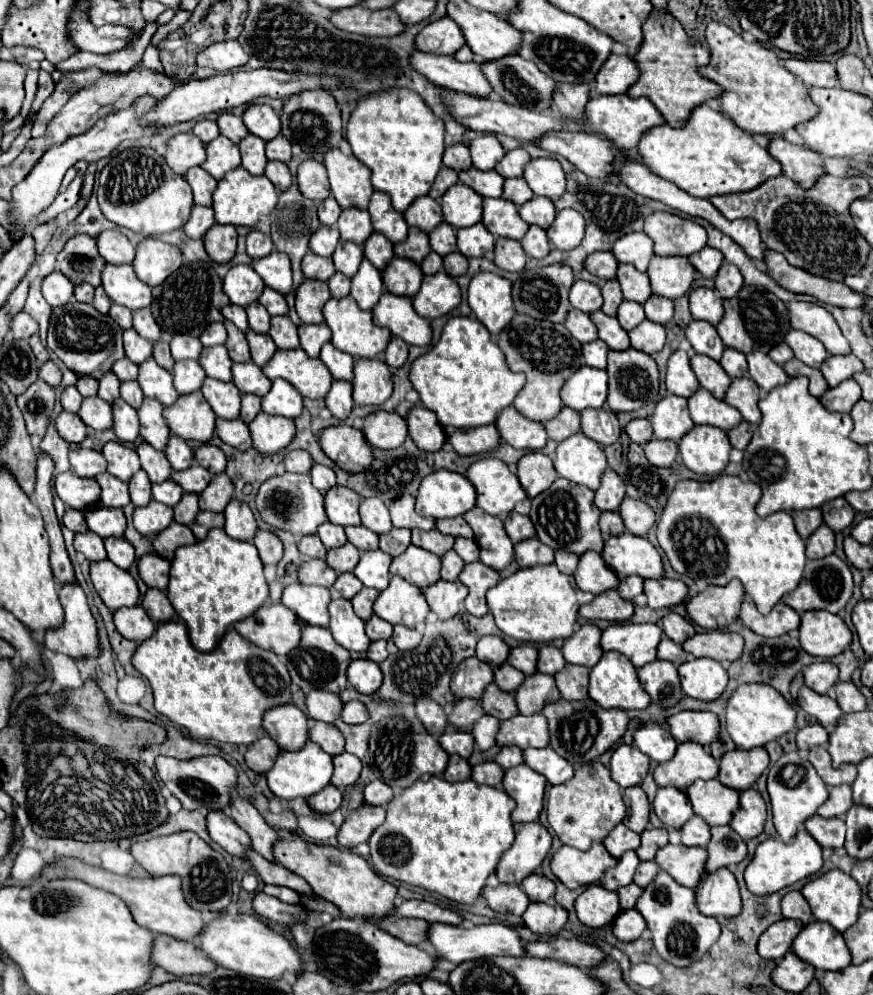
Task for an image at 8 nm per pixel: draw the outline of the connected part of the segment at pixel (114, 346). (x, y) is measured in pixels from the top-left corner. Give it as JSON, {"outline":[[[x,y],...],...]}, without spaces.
{"outline":[[[78,301],[52,309],[46,345],[58,355],[58,359],[70,371],[74,371],[78,375],[88,375],[94,379],[100,379],[100,375],[104,375],[104,371],[110,371],[110,367],[116,359],[124,357],[122,329],[116,327],[116,321],[108,315],[98,313],[92,305],[78,303]]]}

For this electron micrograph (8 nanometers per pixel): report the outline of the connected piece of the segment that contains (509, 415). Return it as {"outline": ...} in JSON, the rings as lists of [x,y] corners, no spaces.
{"outline":[[[506,407],[496,417],[496,429],[500,431],[502,441],[514,449],[540,451],[546,445],[546,429],[542,423],[526,419],[514,407]]]}

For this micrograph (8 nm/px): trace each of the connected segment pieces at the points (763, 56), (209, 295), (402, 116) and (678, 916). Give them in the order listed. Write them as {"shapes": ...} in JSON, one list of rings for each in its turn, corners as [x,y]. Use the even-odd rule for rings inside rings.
{"shapes":[[[[710,23],[706,29],[706,39],[712,61],[708,67],[702,67],[700,73],[724,87],[718,101],[722,111],[740,129],[748,133],[782,135],[788,129],[794,129],[798,123],[810,121],[818,113],[818,107],[808,95],[808,87],[782,65],[772,49],[766,49],[758,41],[744,41],[724,23]]],[[[194,261],[188,265],[182,265],[178,271],[174,271],[162,285],[152,287],[152,315],[156,323],[160,325],[162,333],[172,337],[178,333],[188,333],[198,337],[208,323],[224,321],[222,307],[226,307],[230,299],[222,291],[222,281],[216,275],[214,267],[206,261]]],[[[382,89],[378,93],[370,93],[358,99],[356,109],[350,115],[346,125],[346,139],[352,147],[352,153],[358,161],[362,161],[372,171],[372,187],[376,191],[384,191],[390,195],[396,211],[406,211],[406,207],[422,195],[428,195],[444,153],[444,121],[432,113],[432,109],[424,103],[424,99],[410,89]]],[[[660,871],[652,883],[648,883],[636,901],[636,911],[646,919],[652,933],[652,943],[658,955],[676,967],[688,967],[698,961],[720,935],[720,925],[714,917],[700,915],[694,899],[694,891],[676,883],[668,873]]]]}

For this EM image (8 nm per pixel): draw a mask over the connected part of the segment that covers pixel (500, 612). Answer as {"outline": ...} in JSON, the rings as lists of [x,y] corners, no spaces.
{"outline":[[[556,565],[520,569],[486,593],[488,609],[494,615],[496,627],[524,643],[550,643],[554,639],[568,639],[574,633],[578,607],[590,603],[592,599],[592,593],[580,591],[574,583],[574,577],[560,573]]]}

